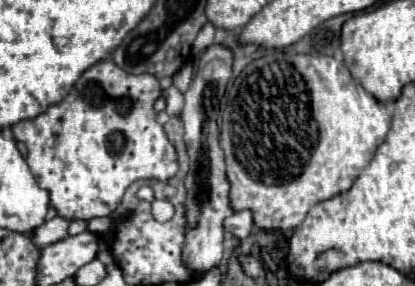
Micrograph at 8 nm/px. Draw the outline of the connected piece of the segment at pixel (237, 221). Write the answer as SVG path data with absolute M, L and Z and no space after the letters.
M239 211L231 217L227 217L223 221L223 227L231 235L235 235L239 239L245 239L251 233L251 227L253 227L253 215L251 215L251 211Z

